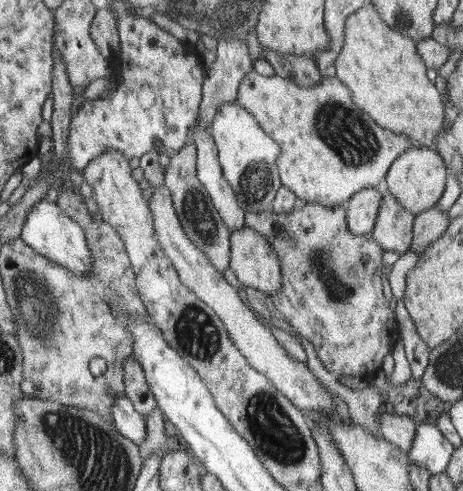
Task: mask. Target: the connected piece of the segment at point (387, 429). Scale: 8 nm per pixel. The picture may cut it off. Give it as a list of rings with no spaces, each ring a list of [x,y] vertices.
[[[380,412],[381,437],[400,451],[408,454],[412,449],[417,424],[408,415],[397,415],[395,412]]]

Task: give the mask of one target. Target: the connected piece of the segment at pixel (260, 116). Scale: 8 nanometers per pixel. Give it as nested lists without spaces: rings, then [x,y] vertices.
[[[252,68],[252,70],[250,70],[241,81],[236,102],[238,102],[242,108],[246,108],[250,114],[254,114],[256,120],[258,120],[258,124],[262,126],[262,130],[264,130],[264,132],[266,132],[266,134],[268,134],[268,136],[270,136],[270,138],[276,141],[278,146],[280,146],[281,150],[280,154],[278,154],[276,164],[281,184],[292,190],[292,192],[296,194],[300,203],[317,203],[322,206],[329,205],[333,208],[337,205],[346,204],[348,200],[354,197],[356,193],[360,192],[360,190],[366,187],[376,187],[380,180],[384,180],[391,165],[394,164],[394,162],[404,152],[407,152],[408,149],[413,148],[414,146],[421,146],[420,142],[414,143],[414,140],[410,140],[408,136],[404,136],[404,134],[394,134],[392,130],[386,130],[386,128],[380,126],[379,123],[374,122],[369,114],[365,114],[363,110],[360,110],[360,107],[354,102],[354,100],[352,100],[352,97],[351,88],[347,88],[336,76],[330,75],[324,75],[323,80],[317,86],[308,88],[298,87],[290,81],[290,77],[276,74],[268,77],[258,74],[258,72]]]

